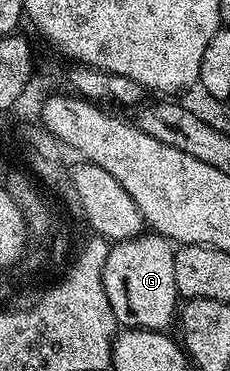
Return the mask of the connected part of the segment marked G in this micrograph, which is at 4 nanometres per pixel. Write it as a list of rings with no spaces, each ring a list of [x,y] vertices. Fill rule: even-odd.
[[[152,231],[142,232],[136,237],[127,239],[126,241],[116,242],[110,248],[109,254],[107,255],[107,263],[103,267],[103,287],[107,291],[107,299],[111,303],[111,311],[115,315],[118,326],[124,327],[126,329],[156,329],[158,331],[168,330],[169,324],[174,324],[175,318],[179,313],[179,294],[177,292],[177,287],[175,285],[175,259],[173,254],[175,252],[174,242],[170,241],[168,237],[161,236],[160,233],[154,233]]]

